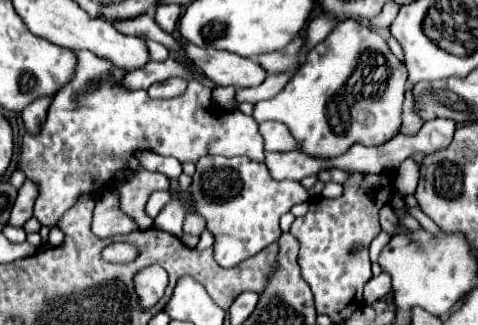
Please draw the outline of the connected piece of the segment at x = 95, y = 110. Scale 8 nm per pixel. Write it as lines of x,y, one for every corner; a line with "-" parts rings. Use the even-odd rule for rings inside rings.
87,50
77,52
77,58
79,64
73,80
65,88
61,88
53,98
47,122
41,126
39,134
25,134
23,148
19,154
19,168
25,172
29,180
33,180
39,186
35,218
43,226
53,228
57,220
77,202
79,196
97,194
105,188
115,188
121,196
121,210
139,224
139,230
151,228
153,220
145,214
147,198
155,190
169,190
169,180
163,174
143,170
135,158
135,150
165,150
167,156
175,156
181,162
197,162
201,156
207,154
247,156
251,160
265,162
263,138
257,130
259,126
253,120
253,116
245,116
239,110
221,110
211,98
211,88
205,88
205,84
189,80
187,92
183,92
181,96
169,100
153,100
145,90
127,92
125,88
121,88
125,72
121,68
115,68
109,60
99,58
-
123,170
133,170
131,180
117,180
117,174
121,174

